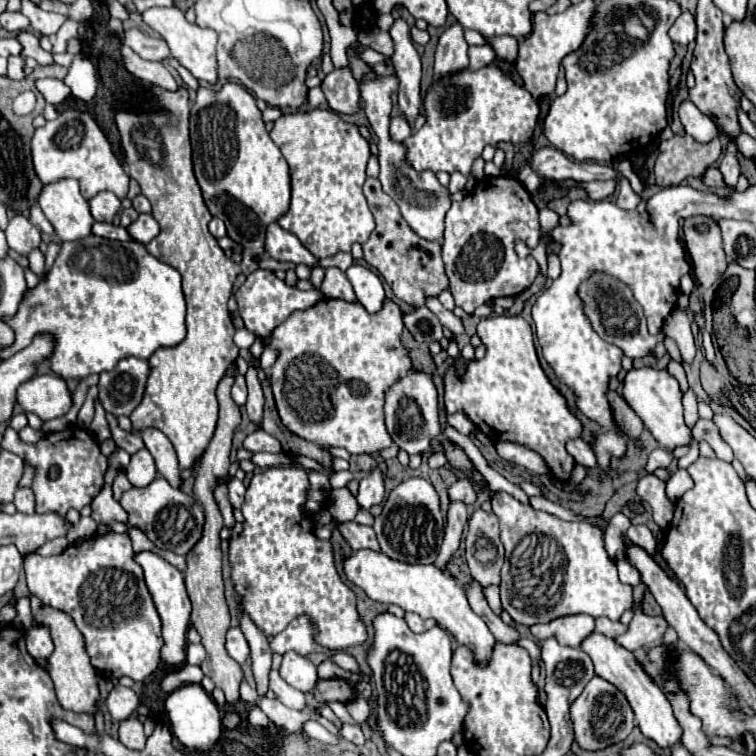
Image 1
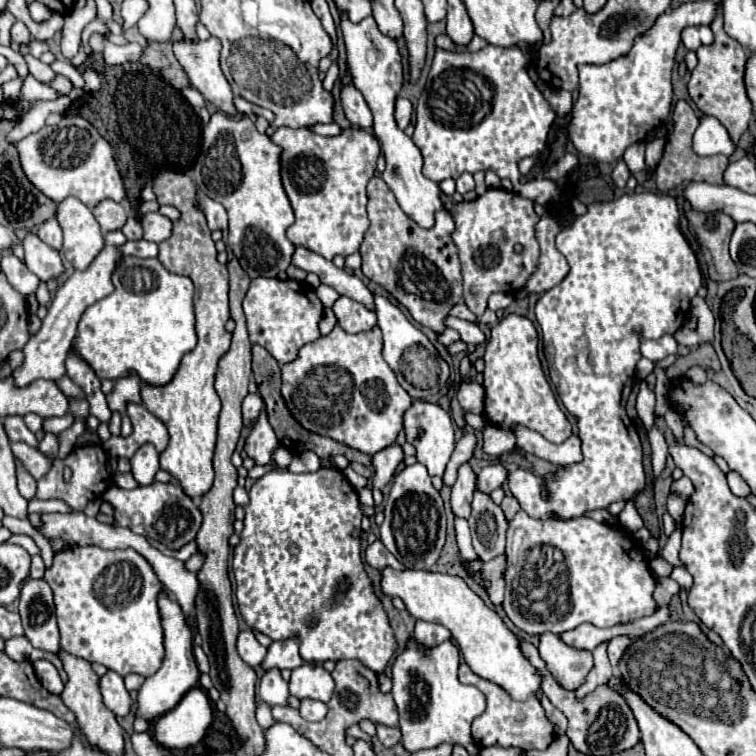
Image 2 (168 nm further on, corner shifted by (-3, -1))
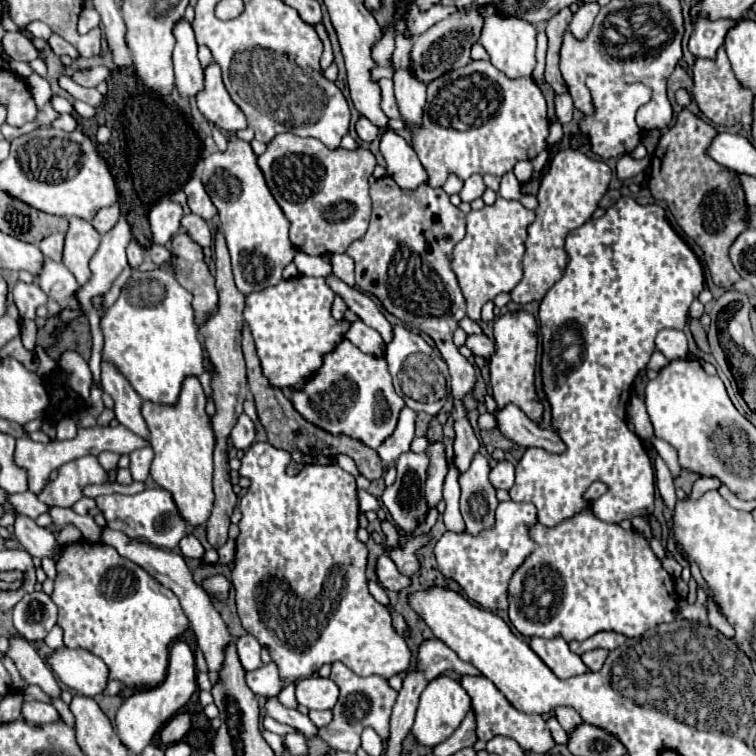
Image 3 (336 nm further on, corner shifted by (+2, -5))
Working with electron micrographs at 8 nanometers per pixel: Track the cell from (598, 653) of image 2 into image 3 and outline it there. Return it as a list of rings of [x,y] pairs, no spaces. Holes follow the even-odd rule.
[[[557,707],[555,709],[555,717],[563,725],[563,729],[567,731],[567,735],[571,735],[583,723],[581,717],[577,715],[577,711],[573,711],[571,707]]]

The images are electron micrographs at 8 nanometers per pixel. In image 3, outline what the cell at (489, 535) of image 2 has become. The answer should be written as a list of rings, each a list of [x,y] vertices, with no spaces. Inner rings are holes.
[[[477,453],[469,469],[459,475],[461,515],[471,535],[489,529],[495,523],[495,509],[499,501],[495,497],[495,487],[489,483],[489,471],[489,459]]]

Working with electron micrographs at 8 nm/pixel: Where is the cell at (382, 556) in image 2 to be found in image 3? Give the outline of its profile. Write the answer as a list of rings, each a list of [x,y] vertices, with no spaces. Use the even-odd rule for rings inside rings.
[[[387,555],[379,557],[379,561],[377,561],[377,577],[379,577],[379,581],[381,581],[381,585],[385,589],[395,591],[395,593],[399,593],[401,589],[405,589],[405,587],[411,585],[411,579],[405,577],[405,575],[401,575],[397,571],[395,563]]]

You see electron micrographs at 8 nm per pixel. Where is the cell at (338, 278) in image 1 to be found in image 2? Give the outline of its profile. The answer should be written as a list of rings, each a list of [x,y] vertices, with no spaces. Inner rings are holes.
[[[340,295],[340,299],[336,299],[334,303],[334,315],[340,323],[340,327],[348,333],[360,333],[360,331],[368,331],[376,325],[376,313],[370,311],[368,307],[362,307],[362,303]]]

